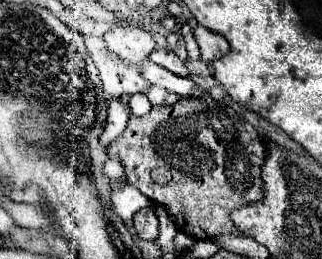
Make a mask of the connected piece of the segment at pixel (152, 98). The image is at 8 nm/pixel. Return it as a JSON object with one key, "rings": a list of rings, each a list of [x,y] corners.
{"rings":[[[151,86],[149,92],[147,92],[147,98],[149,98],[149,102],[153,106],[171,106],[171,104],[175,104],[179,100],[177,94],[171,94],[171,92],[167,92],[167,90],[159,88],[159,86]]]}

